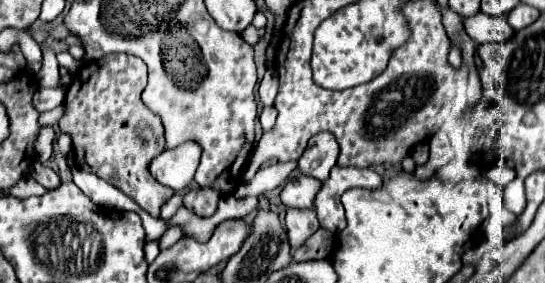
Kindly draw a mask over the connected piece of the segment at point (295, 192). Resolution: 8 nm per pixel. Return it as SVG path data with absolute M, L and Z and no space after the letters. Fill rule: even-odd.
M300 176L300 178L292 178L286 182L286 186L280 192L280 202L286 208L298 208L298 210L306 210L314 206L314 196L318 194L322 182L308 178L308 176Z

